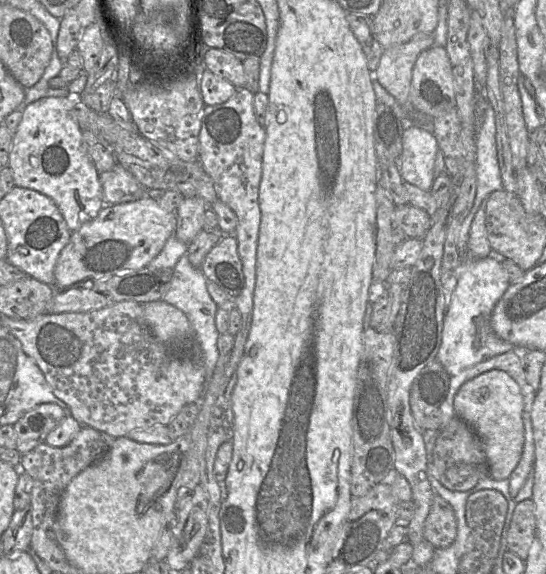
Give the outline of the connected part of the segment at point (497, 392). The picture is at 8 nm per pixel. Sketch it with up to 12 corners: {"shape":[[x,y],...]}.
{"shape":[[505,371],[465,382],[455,418],[481,440],[489,478],[524,446],[523,395]]}

